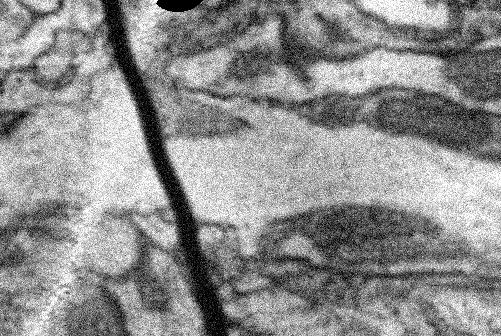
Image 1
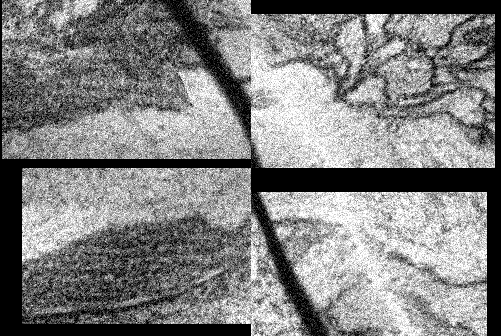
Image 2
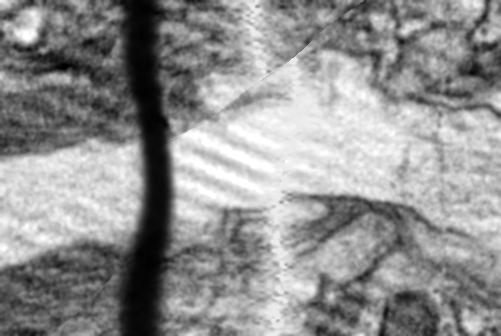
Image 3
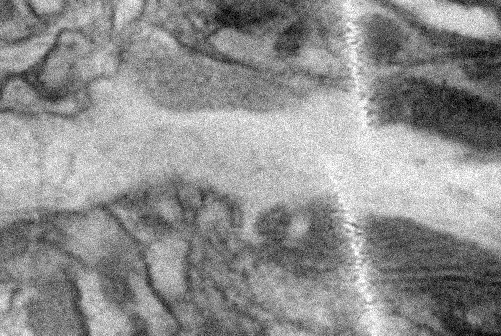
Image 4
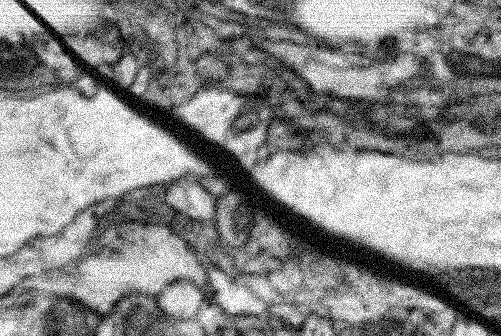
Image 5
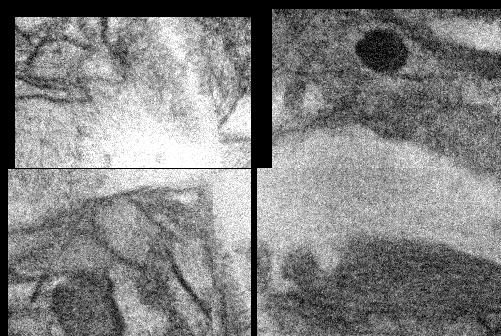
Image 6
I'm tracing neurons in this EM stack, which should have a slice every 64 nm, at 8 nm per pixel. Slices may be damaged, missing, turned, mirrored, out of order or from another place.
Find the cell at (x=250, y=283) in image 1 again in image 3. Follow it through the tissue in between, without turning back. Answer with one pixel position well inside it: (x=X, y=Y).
(x=226, y=281)

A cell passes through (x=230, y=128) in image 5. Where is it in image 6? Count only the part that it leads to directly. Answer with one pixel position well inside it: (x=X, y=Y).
(x=286, y=101)

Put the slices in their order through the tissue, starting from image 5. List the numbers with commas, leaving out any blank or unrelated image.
5, 3, 2, 6, 4, 1

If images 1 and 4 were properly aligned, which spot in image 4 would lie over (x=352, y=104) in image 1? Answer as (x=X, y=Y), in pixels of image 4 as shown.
(x=390, y=104)

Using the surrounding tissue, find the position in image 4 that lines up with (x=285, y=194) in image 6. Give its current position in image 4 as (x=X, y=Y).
(x=259, y=156)

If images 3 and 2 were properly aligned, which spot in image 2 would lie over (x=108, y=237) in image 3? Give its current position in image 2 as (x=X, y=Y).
(x=130, y=230)

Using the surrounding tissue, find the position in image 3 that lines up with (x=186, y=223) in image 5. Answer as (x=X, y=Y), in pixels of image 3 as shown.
(x=309, y=233)

